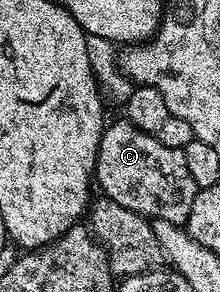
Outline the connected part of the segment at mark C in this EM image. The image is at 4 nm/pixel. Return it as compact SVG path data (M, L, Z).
M124 117L105 126L98 145L94 183L99 190L100 187L104 190L103 198L118 201L118 205L149 221L161 219L177 225L187 224L198 190L181 148L154 141L150 133L142 133L142 129Z

